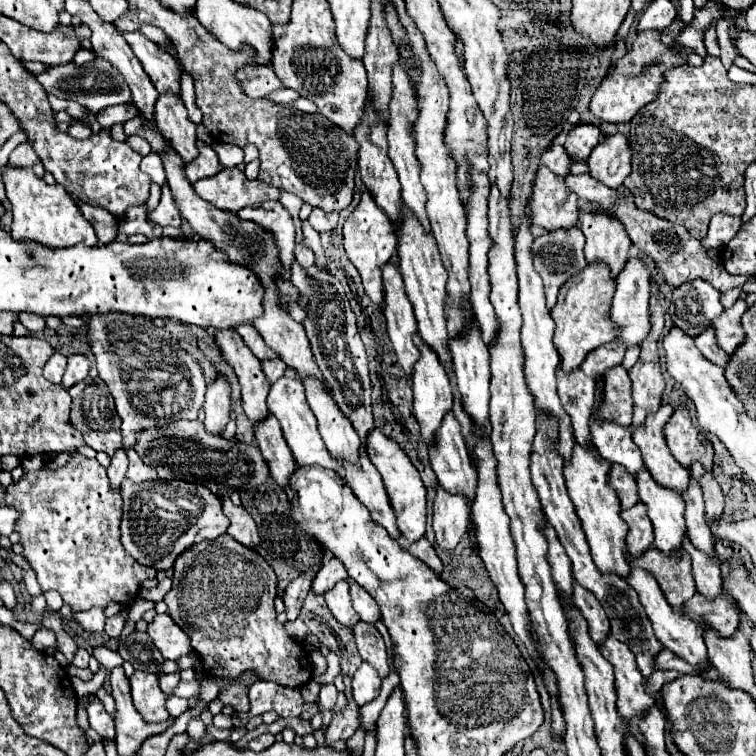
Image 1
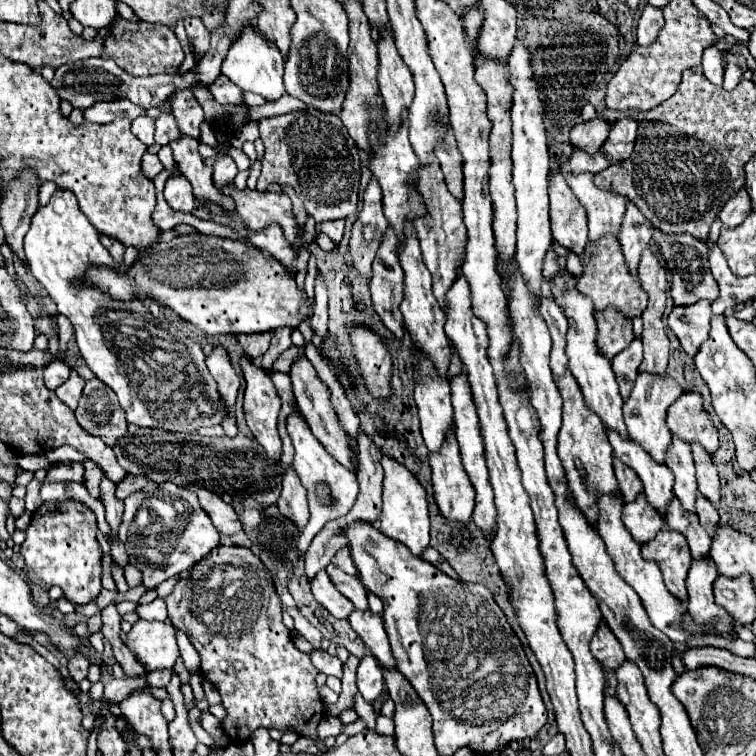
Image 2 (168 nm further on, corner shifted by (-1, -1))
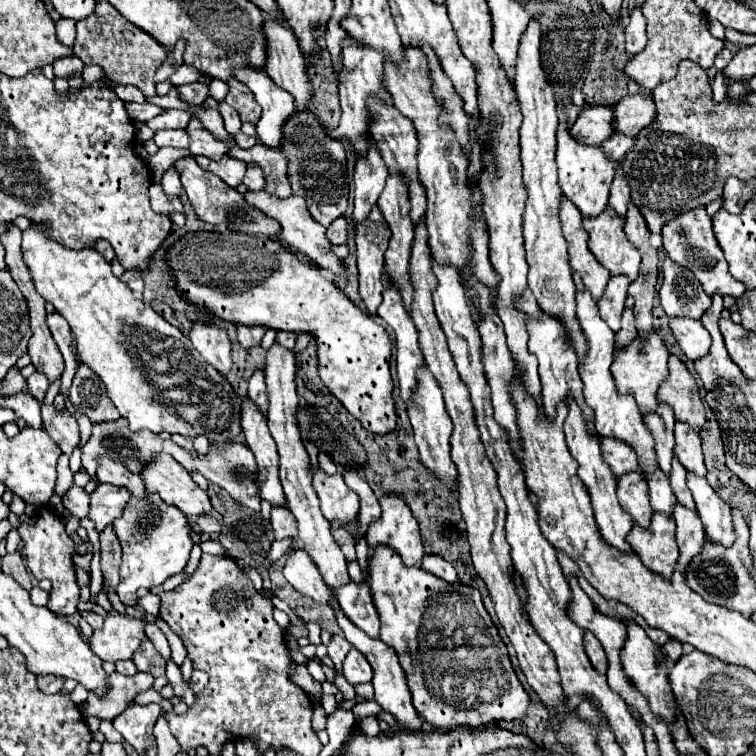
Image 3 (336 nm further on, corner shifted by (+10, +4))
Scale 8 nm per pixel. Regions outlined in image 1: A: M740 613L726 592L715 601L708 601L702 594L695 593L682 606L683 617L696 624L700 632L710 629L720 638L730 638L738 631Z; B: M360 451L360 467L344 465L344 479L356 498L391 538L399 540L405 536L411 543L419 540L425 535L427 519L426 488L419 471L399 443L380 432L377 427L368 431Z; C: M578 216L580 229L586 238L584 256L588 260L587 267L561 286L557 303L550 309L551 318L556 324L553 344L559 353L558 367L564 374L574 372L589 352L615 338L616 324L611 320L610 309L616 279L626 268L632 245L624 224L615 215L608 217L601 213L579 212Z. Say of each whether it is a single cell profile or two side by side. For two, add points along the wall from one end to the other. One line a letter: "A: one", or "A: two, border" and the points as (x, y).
A: one
B: two, border (363, 446), (370, 463), (382, 480), (394, 512), (396, 525), (402, 535)
C: two, border (588, 263), (605, 264), (609, 274), (615, 279)

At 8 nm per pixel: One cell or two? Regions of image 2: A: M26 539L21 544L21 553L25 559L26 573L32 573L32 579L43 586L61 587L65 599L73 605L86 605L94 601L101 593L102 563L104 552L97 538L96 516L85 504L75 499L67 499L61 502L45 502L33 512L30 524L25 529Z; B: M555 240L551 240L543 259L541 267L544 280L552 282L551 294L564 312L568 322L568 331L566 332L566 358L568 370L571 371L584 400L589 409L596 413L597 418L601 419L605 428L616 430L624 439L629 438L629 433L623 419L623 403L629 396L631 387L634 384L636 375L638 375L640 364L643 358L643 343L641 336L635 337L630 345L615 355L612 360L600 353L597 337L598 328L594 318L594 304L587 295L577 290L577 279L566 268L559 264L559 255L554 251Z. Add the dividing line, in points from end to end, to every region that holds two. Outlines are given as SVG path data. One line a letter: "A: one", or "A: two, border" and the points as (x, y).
A: one
B: two, border (611, 360), (610, 366), (617, 383), (619, 395), (623, 400)

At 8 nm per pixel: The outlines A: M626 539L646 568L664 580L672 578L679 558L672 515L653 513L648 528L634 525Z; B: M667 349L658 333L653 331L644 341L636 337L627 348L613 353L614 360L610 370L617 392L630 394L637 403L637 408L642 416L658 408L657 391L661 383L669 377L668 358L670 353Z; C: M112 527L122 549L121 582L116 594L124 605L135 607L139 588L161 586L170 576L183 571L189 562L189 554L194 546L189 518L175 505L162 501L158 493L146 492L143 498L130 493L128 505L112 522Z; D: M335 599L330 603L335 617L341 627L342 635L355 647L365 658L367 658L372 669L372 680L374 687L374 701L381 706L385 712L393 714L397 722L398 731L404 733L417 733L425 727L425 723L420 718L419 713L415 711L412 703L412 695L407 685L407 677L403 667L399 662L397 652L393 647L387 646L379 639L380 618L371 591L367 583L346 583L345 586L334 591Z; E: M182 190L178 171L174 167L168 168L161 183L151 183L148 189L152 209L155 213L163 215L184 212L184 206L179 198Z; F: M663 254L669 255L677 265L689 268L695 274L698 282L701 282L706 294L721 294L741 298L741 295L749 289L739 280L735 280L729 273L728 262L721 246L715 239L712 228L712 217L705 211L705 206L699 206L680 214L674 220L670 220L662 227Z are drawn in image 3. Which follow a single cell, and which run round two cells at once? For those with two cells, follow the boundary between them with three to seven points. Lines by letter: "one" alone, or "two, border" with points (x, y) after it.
A: one
B: one
C: one
D: two, border (335, 597), (338, 606), (348, 619), (371, 637), (378, 639)
E: two, border (160, 183), (162, 191), (166, 195), (178, 197)
F: one

